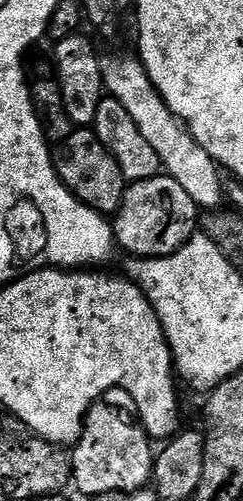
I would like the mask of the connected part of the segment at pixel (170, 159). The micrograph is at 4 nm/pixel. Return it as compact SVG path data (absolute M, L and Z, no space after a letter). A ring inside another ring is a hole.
M138 56L115 57L111 62L108 60L103 66L103 84L106 92L115 97L117 103L125 107L125 111L129 111L133 123L137 123L137 128L141 130L141 135L145 135L145 140L151 144L153 151L157 151L157 159L161 159L163 164L162 172L177 179L177 183L181 183L181 188L189 194L189 199L193 199L193 203L200 210L218 210L222 206L219 204L224 204L225 201L219 177L220 166L215 164L209 151L202 149L197 139L193 139L193 135L179 117L173 115L165 99L161 99L157 87L153 87Z

